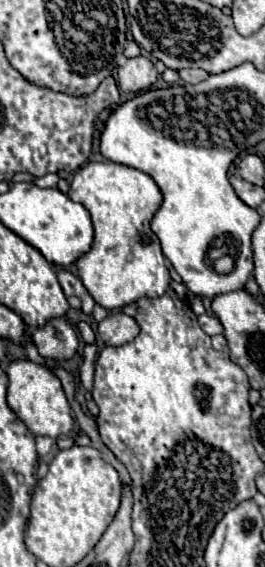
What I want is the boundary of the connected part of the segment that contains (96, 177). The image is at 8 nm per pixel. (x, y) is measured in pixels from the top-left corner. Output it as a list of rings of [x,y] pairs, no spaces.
[[[110,160],[108,162],[88,162],[74,174],[68,196],[74,202],[80,202],[90,212],[92,224],[94,224],[92,250],[86,252],[76,262],[78,276],[84,284],[84,288],[90,292],[90,296],[106,310],[122,308],[144,296],[148,296],[148,298],[162,296],[170,286],[170,274],[166,268],[166,258],[160,250],[160,242],[158,242],[156,234],[150,230],[150,222],[152,222],[154,214],[158,212],[158,208],[162,206],[162,198],[164,198],[158,184],[148,174],[144,174],[136,168],[130,168],[130,166],[122,166],[122,164],[116,164]]]

